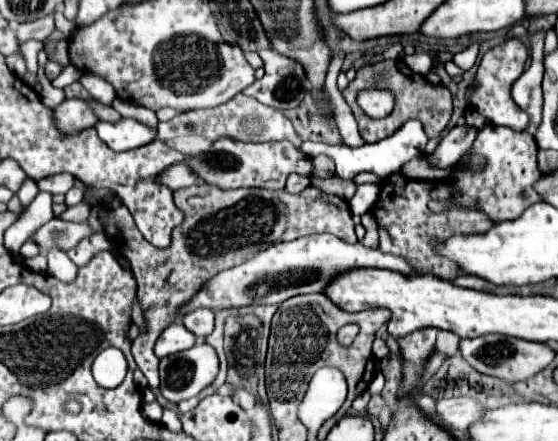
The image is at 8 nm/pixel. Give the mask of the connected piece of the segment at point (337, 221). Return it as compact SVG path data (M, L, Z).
M199 184L175 190L173 198L185 212L185 222L173 230L173 242L163 250L155 248L141 236L131 212L125 206L113 208L107 220L107 236L129 260L133 276L139 280L137 298L141 310L145 310L145 332L139 332L139 336L133 340L131 352L137 368L149 380L151 390L159 388L159 358L153 352L155 340L163 328L179 316L179 310L217 272L245 262L253 254L265 250L265 244L277 240L293 240L305 234L329 232L345 242L357 242L349 204L339 196L321 192L315 186L307 186L299 194L289 194L287 190L273 192L263 188L237 188L225 192L217 186Z

